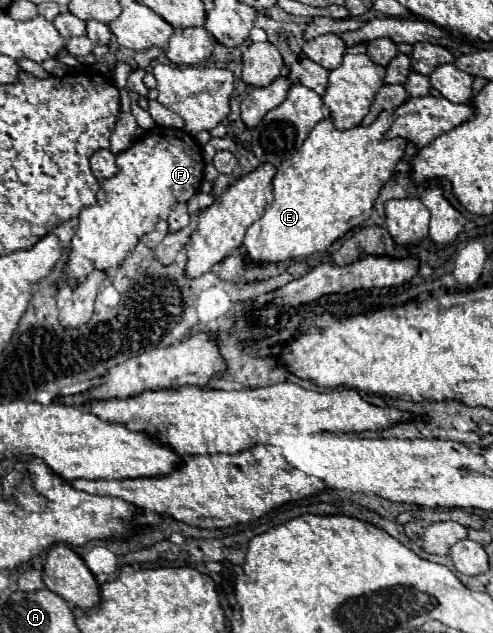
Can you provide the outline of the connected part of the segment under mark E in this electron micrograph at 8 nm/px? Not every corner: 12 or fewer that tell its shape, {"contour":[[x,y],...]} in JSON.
{"contour":[[393,117],[319,121],[277,167],[249,263],[329,249],[403,159]]}

